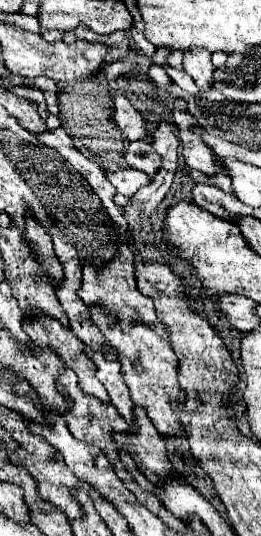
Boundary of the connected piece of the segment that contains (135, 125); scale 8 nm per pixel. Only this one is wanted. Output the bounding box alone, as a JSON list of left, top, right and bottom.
[114,92,146,140]

